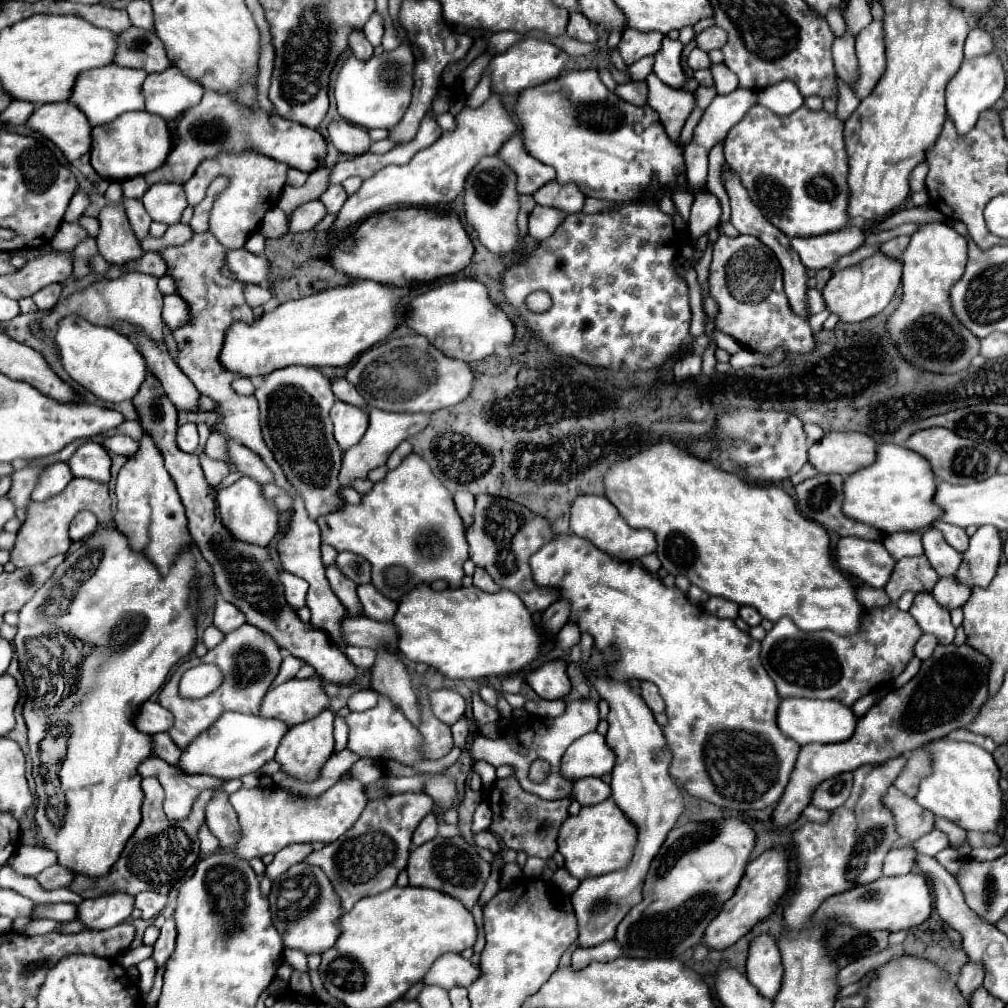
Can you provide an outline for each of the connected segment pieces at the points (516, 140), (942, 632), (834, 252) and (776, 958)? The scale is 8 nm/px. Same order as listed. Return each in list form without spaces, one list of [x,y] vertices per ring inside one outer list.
[[[516,133],[516,137],[508,139],[502,145],[500,157],[518,175],[518,193],[520,195],[532,195],[534,191],[538,191],[546,183],[554,181],[554,169],[544,165],[544,163],[540,163],[530,153],[526,153],[524,139],[522,139],[520,133]]]
[[[916,593],[910,615],[916,619],[924,633],[936,635],[942,645],[954,641],[954,625],[950,621],[950,613],[948,609],[942,609],[942,605],[936,605],[932,593]]]
[[[848,225],[836,233],[824,233],[820,237],[794,237],[790,245],[800,255],[806,269],[832,269],[840,257],[856,251],[866,241],[862,229]]]
[[[762,933],[750,941],[746,977],[764,997],[772,999],[778,993],[782,981],[782,963],[772,935]]]

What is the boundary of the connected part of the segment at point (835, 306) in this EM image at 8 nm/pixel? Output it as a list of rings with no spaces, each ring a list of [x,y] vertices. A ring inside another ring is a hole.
[[[878,251],[874,257],[868,257],[854,267],[846,267],[846,269],[834,273],[832,279],[826,283],[822,295],[826,301],[826,309],[830,313],[836,313],[846,323],[856,323],[856,321],[864,321],[872,315],[878,315],[894,297],[900,281],[902,281],[902,261],[892,261],[892,257],[884,257],[884,253]],[[844,271],[856,273],[858,283],[854,283],[854,287],[848,287],[848,281],[844,281]]]

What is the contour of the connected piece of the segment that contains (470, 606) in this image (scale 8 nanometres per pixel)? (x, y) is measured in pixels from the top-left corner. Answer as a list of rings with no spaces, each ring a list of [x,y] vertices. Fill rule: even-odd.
[[[418,585],[400,599],[392,623],[400,633],[398,649],[410,661],[426,663],[448,679],[516,675],[528,671],[544,647],[532,613],[508,589],[486,593],[472,585],[434,591],[428,585]]]

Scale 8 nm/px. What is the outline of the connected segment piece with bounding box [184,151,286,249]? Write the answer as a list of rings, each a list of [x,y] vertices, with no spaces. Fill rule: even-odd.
[[[246,151],[240,155],[222,153],[216,159],[202,161],[200,169],[196,169],[196,173],[184,183],[184,191],[190,205],[198,205],[206,197],[208,183],[216,175],[230,177],[230,185],[214,201],[214,207],[210,211],[210,231],[224,247],[240,249],[244,247],[246,239],[260,227],[264,213],[278,203],[278,197],[286,183],[286,165],[258,155],[254,151]]]

